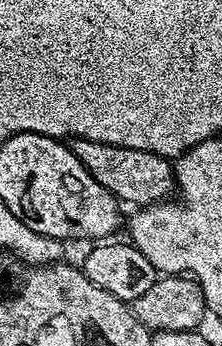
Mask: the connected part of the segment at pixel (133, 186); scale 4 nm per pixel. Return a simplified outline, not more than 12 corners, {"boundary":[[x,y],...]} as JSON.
{"boundary":[[79,138],[70,148],[133,206],[174,193],[168,157]]}

